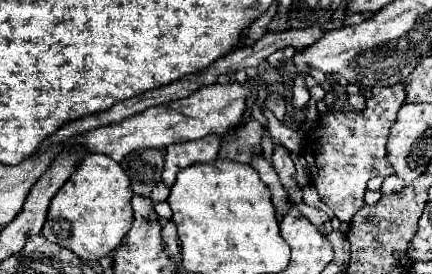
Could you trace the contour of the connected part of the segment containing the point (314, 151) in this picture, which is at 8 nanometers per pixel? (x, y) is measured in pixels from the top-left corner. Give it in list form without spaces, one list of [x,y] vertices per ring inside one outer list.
[[[404,83],[392,85],[392,87],[372,87],[372,97],[366,101],[366,107],[362,111],[330,111],[326,117],[320,117],[318,121],[318,129],[314,129],[308,135],[306,147],[310,149],[306,151],[306,161],[310,165],[311,182],[318,189],[322,203],[326,207],[330,207],[334,211],[334,215],[340,221],[350,223],[352,217],[364,207],[364,191],[366,191],[366,183],[376,177],[376,175],[392,175],[392,165],[386,159],[386,143],[388,143],[388,133],[390,127],[396,121],[396,113],[400,109],[400,105],[406,99],[406,87]]]

